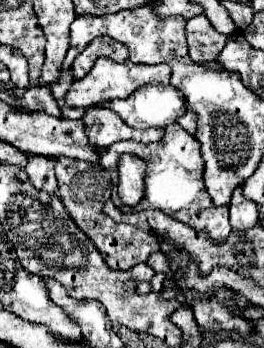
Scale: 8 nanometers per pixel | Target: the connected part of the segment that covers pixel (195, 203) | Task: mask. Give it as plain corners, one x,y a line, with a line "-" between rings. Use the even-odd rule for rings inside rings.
172,123
170,127
164,129
164,137
158,143
142,145
134,141
118,141
110,145
106,151
100,153
98,165
114,165
114,175
116,175
116,163
122,153
132,153
148,161
148,171
144,177
146,189
140,209
158,209
170,215
172,219
180,219
182,223
190,225
194,231
206,231
206,235
214,243
222,243
230,235
232,229
228,223
228,207
214,207
202,183
200,143
194,135
184,131
178,123

